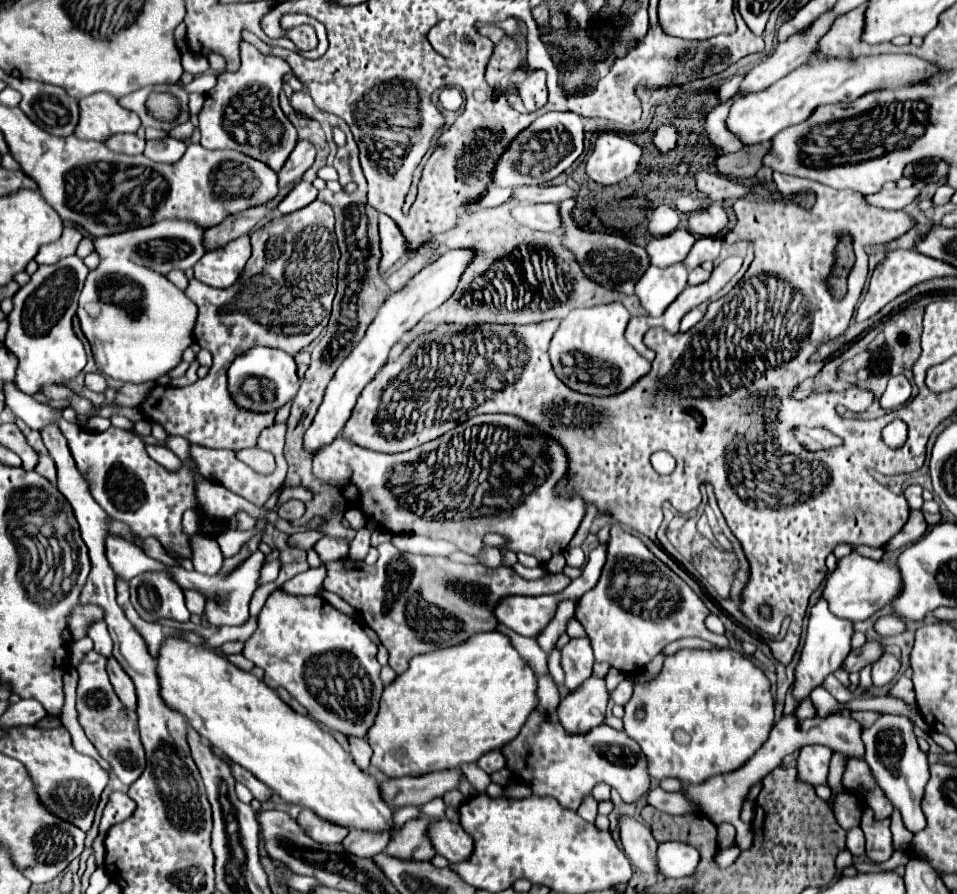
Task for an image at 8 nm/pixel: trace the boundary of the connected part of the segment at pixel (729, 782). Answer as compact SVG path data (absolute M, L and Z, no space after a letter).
M794 713L790 715L782 715L782 719L774 725L768 741L756 751L756 755L748 761L748 765L720 775L720 777L712 777L700 785L684 785L682 793L684 797L688 797L688 801L698 809L698 813L702 813L704 817L708 817L710 821L714 821L716 825L726 821L732 823L736 827L736 845L740 849L748 849L752 845L752 831L750 825L740 821L740 809L744 803L744 797L748 795L750 787L756 785L758 781L762 781L772 769L776 769L782 759L798 749L802 749L804 745L828 745L834 751L844 753L846 757L858 757L864 759L864 743L860 739L862 735L862 725L856 723L850 715L842 717L842 715L828 715L828 717L814 717L814 719L798 719Z

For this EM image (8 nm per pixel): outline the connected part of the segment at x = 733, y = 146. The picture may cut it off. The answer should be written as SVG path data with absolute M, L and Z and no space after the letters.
M734 97L728 99L726 103L720 103L716 109L712 109L706 114L706 131L708 140L714 145L720 154L733 153L739 150L737 139L730 129L726 127L726 117L728 117L728 109L732 105Z

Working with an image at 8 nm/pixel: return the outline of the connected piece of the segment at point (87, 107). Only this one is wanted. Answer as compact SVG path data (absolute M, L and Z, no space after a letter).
M94 93L80 101L82 115L74 135L80 139L92 139L106 143L118 133L136 133L140 119L134 111L120 107L118 99L108 93Z

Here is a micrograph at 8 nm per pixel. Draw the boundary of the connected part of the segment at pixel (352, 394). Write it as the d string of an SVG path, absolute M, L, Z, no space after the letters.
M468 247L468 249L452 249L446 251L444 255L440 255L436 261L432 261L430 265L426 265L422 271L418 271L400 291L396 291L394 295L390 295L382 307L378 309L376 319L370 323L366 335L358 341L358 345L352 349L352 353L344 359L344 363L336 369L332 381L326 387L326 395L324 401L310 425L310 429L304 435L304 447L314 455L322 445L328 445L336 439L336 435L342 431L342 427L346 425L358 395L362 393L362 389L372 381L372 377L378 373L378 369L386 363L390 349L404 337L404 333L408 333L412 327L418 325L418 321L428 315L430 311L438 309L446 297L450 297L456 291L456 285L464 273L464 269L468 269L470 261L478 255L478 249Z

